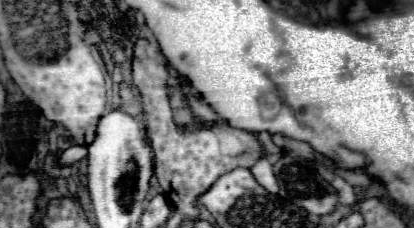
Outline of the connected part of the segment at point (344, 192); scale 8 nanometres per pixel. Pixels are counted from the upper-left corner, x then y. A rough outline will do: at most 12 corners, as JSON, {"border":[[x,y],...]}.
{"border":[[346,180],[330,184],[338,192],[340,206],[354,204],[354,190]]}

